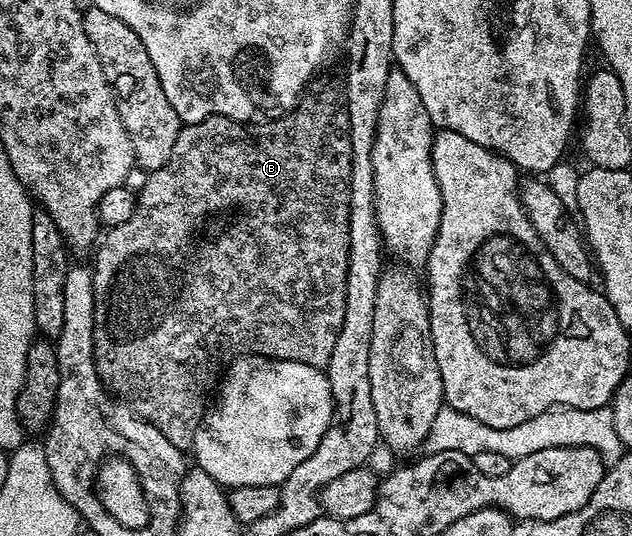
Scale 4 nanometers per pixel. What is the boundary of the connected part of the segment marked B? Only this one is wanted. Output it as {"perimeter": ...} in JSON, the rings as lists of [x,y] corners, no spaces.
{"perimeter":[[[325,87],[314,95],[306,94],[293,110],[270,119],[273,119],[270,123],[254,122],[249,125],[254,127],[249,127],[222,115],[212,115],[198,123],[184,124],[179,137],[175,137],[171,161],[167,161],[163,169],[148,172],[146,179],[149,180],[137,195],[135,213],[131,213],[123,225],[108,228],[95,247],[97,260],[91,263],[95,293],[93,356],[99,377],[106,388],[118,387],[126,391],[134,399],[136,414],[155,425],[155,429],[159,429],[171,445],[183,452],[192,448],[195,433],[218,386],[219,377],[224,376],[226,367],[233,360],[240,359],[242,355],[263,355],[266,359],[299,361],[303,365],[325,369],[331,361],[331,349],[335,349],[339,329],[343,329],[343,313],[347,309],[349,202],[353,168],[345,100],[338,88],[336,91],[333,87]]]}

